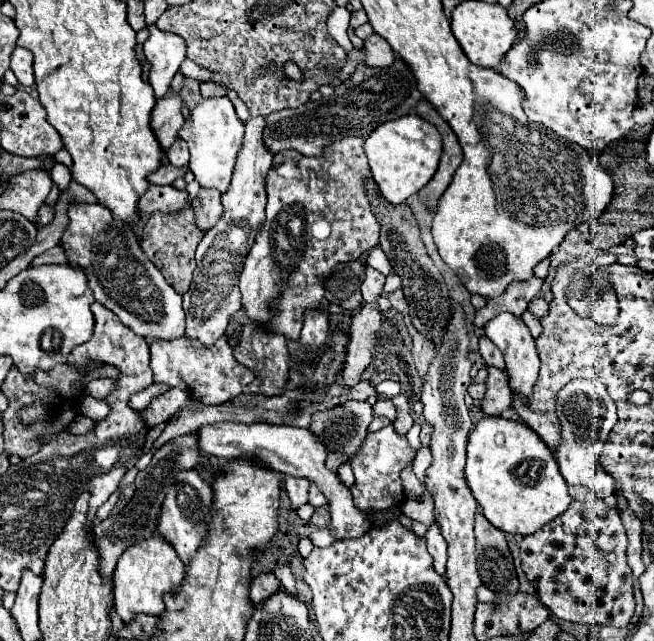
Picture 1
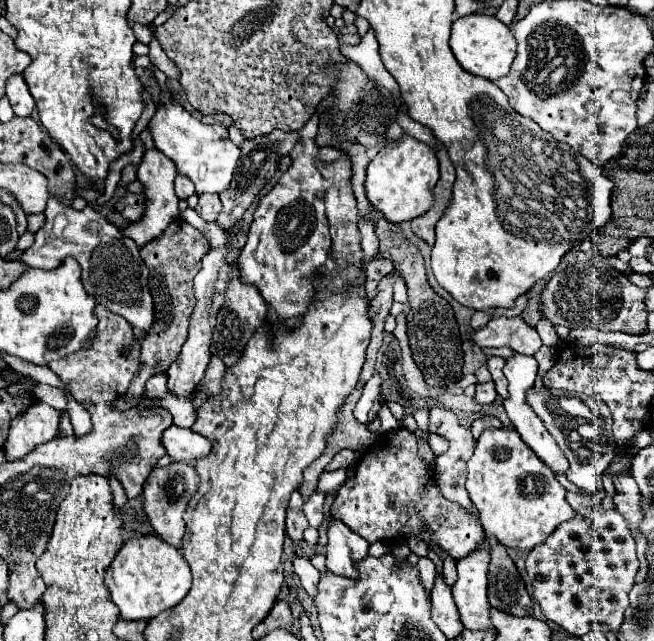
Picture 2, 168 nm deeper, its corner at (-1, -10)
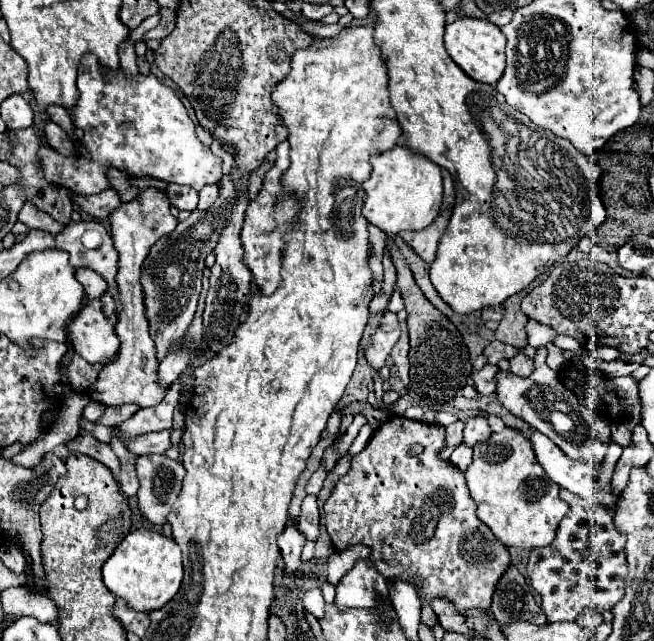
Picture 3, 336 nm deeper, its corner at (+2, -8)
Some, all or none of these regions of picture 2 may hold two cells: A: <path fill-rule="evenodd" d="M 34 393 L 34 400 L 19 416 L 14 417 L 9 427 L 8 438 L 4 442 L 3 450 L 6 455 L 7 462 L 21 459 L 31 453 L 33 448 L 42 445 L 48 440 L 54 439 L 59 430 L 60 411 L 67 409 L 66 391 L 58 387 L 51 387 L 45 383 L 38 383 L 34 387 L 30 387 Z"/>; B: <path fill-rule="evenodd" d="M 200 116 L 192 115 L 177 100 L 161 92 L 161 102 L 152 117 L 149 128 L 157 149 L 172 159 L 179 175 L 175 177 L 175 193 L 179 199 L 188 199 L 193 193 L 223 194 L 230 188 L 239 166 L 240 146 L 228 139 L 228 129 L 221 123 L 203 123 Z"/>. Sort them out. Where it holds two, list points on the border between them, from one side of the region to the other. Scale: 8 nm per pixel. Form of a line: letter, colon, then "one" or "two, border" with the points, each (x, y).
A: two, border (34, 399), (41, 400), (59, 411)
B: two, border (179, 174), (185, 174), (191, 180), (195, 192)

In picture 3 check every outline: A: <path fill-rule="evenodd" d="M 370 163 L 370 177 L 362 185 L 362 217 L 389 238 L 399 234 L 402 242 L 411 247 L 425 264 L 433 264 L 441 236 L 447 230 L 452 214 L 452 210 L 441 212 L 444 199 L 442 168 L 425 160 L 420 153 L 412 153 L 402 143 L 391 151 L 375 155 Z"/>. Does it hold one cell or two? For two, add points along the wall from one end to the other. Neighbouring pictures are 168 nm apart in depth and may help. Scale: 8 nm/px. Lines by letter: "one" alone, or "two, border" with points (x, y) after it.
A: two, border (440, 211), (430, 224), (419, 231), (405, 230), (397, 233)

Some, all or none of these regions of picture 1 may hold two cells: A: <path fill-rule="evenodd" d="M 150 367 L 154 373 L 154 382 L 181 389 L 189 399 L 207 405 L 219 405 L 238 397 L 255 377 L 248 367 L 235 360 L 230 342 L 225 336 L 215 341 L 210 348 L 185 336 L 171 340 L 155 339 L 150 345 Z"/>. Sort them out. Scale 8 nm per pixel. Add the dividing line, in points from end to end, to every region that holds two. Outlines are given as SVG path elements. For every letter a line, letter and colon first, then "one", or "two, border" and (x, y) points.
A: one

